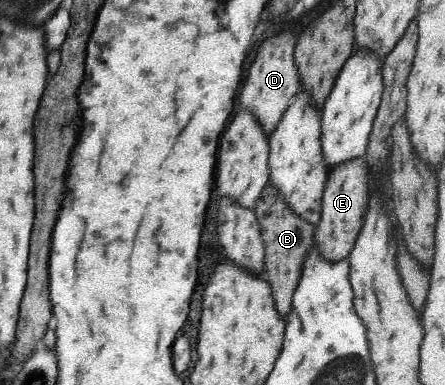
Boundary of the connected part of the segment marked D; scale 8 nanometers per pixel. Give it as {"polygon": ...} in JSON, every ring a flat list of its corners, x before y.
{"polygon":[[280,32,266,38,256,48,254,60,248,66,246,80,240,88,238,102,241,108,251,112,266,136,274,130,293,96,300,90,299,72,293,59,295,42,295,36,291,32]]}

